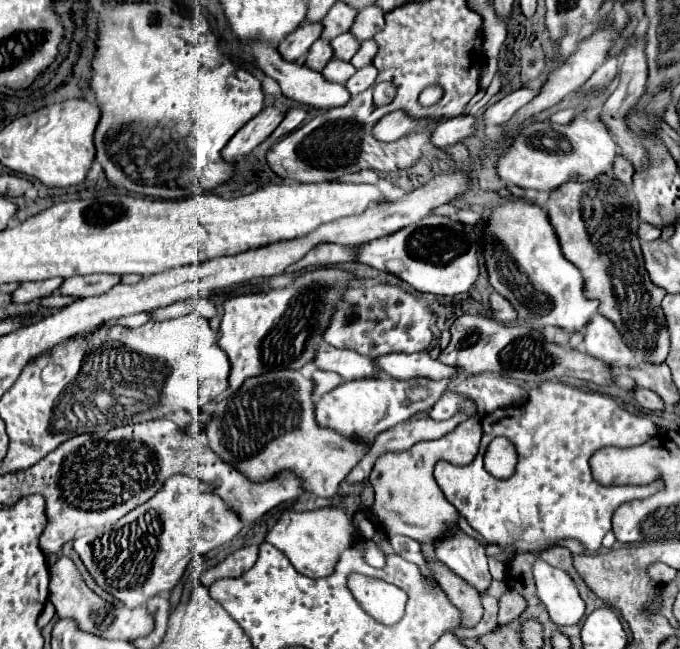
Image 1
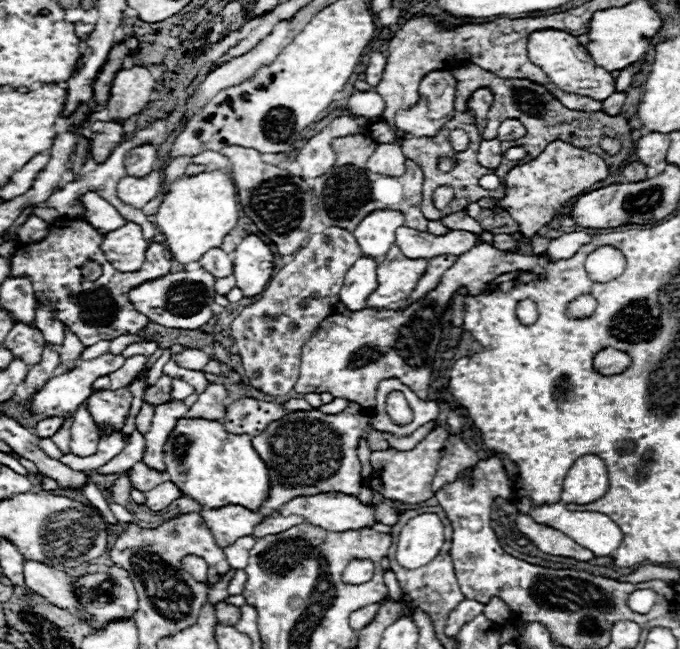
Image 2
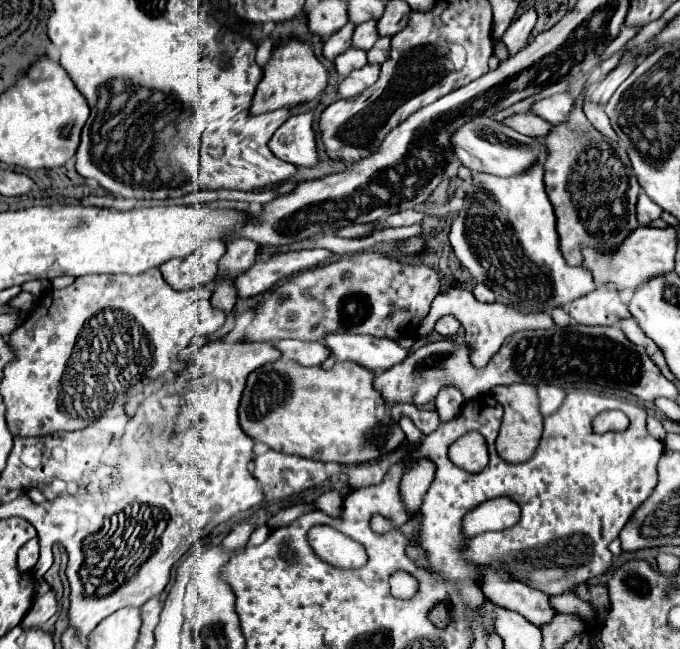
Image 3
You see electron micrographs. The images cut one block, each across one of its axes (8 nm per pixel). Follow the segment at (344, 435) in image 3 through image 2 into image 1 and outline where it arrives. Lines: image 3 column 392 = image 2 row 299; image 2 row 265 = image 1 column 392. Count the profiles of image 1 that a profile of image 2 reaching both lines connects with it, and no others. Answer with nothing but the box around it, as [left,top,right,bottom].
[369,415,482,544]

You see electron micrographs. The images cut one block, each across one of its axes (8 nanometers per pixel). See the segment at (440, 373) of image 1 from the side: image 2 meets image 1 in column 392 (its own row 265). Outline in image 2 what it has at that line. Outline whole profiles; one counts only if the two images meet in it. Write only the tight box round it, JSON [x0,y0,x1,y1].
[340,256,378,310]

